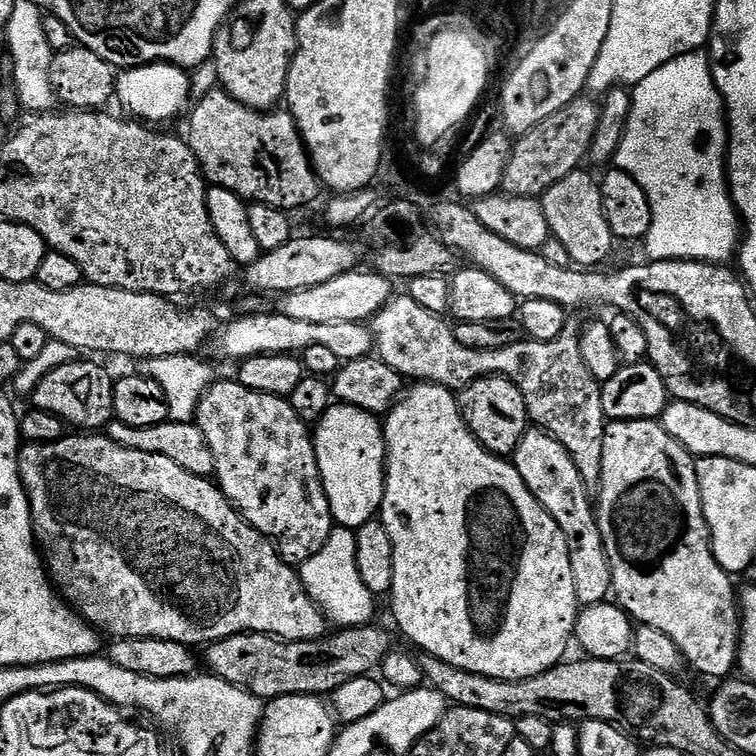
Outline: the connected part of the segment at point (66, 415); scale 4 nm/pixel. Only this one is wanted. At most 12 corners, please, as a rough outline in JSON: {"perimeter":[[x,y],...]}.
{"perimeter":[[91,359],[50,370],[37,412],[72,430],[114,419],[114,376]]}

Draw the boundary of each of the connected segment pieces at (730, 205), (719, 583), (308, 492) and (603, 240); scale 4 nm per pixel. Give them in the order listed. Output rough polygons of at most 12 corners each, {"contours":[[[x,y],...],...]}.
{"contours":[[[707,51],[631,89],[615,167],[649,261],[723,265],[742,221]],[[604,429],[596,521],[615,603],[731,677],[742,613],[692,453]],[[213,382],[194,419],[240,517],[305,564],[334,527],[291,399]],[[566,174],[542,197],[573,265],[596,270],[614,237],[597,177]]]}

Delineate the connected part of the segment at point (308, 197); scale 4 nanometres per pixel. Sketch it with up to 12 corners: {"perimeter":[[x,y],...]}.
{"perimeter":[[229,92],[191,109],[209,185],[304,208],[322,193],[291,112]]}

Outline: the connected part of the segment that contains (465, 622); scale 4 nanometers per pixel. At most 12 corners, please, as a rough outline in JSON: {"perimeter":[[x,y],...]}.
{"perimeter":[[453,389],[383,417],[392,616],[525,680],[578,615],[566,534]]}

